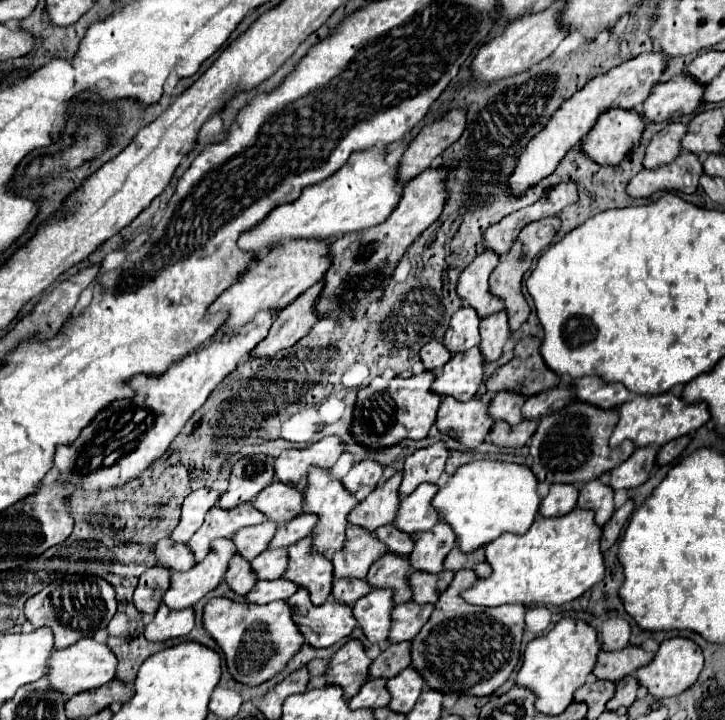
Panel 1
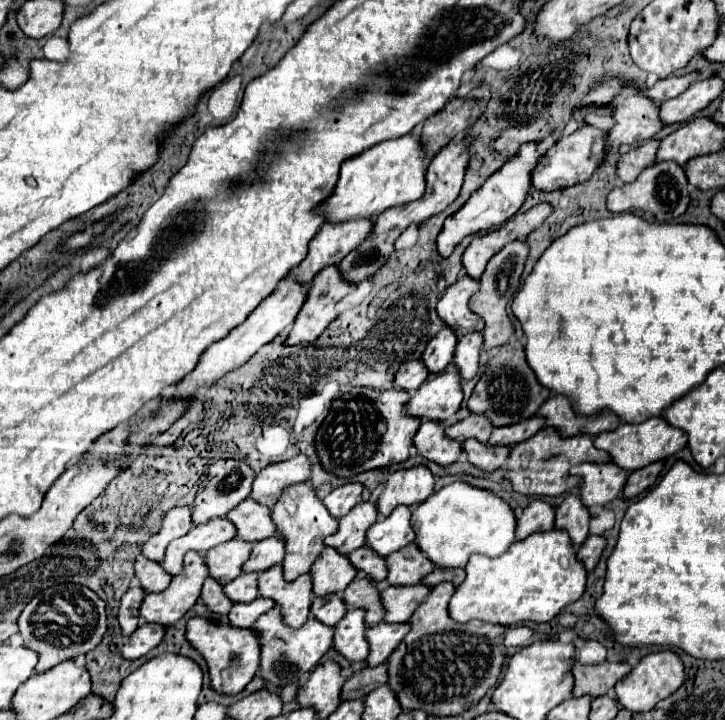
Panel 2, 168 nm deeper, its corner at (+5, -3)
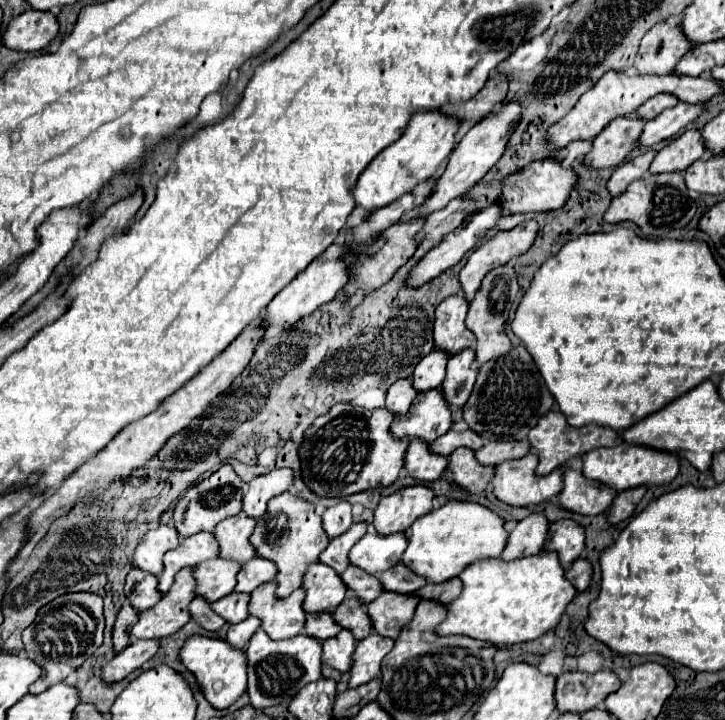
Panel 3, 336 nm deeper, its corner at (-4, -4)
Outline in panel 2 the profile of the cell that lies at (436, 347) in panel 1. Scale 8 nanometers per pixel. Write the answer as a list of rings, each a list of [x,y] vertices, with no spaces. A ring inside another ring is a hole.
[[[407,362],[399,368],[399,372],[395,374],[395,380],[393,380],[393,386],[399,388],[399,390],[405,390],[405,392],[413,392],[417,390],[425,378],[427,378],[427,370],[423,370],[421,362]]]

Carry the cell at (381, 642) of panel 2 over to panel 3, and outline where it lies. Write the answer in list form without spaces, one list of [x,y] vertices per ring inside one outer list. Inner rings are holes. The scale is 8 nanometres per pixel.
[[[368,635],[362,639],[354,653],[354,665],[352,665],[352,677],[350,687],[358,687],[362,683],[368,683],[370,679],[376,679],[380,675],[382,659],[392,651],[394,639],[384,639],[382,635]]]

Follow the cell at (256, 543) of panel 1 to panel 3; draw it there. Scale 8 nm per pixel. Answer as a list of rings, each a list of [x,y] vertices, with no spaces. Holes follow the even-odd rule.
[[[208,559],[194,569],[194,577],[198,581],[196,593],[208,601],[222,599],[232,593],[236,587],[236,575],[240,571],[240,563],[234,559]]]

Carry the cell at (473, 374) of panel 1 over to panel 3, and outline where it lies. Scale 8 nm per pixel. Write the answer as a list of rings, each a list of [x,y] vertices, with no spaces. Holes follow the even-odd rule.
[[[432,389],[420,393],[406,415],[400,415],[392,423],[396,437],[420,437],[432,443],[452,427],[452,407],[444,399],[444,391]]]

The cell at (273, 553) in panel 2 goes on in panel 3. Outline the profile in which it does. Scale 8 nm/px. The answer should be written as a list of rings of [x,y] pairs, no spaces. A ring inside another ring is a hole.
[[[254,557],[254,559],[250,559],[248,563],[242,565],[242,569],[238,573],[238,585],[236,585],[234,591],[250,593],[258,585],[268,583],[268,581],[274,581],[276,579],[274,575],[276,575],[276,565],[270,559]]]

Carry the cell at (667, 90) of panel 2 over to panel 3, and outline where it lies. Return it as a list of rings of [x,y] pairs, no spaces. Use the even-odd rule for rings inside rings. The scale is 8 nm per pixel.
[[[660,93],[660,95],[656,95],[654,99],[648,99],[644,105],[640,105],[640,107],[638,107],[638,115],[640,115],[642,119],[654,119],[654,117],[660,115],[664,109],[674,107],[676,103],[678,103],[678,99],[672,99],[672,95]]]

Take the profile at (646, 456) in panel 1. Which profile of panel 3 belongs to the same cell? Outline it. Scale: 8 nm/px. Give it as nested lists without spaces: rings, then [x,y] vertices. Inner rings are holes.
[[[568,469],[564,471],[564,489],[558,495],[558,505],[582,515],[600,515],[608,511],[614,495],[616,491],[610,487],[600,487],[600,483],[584,479],[580,471]]]

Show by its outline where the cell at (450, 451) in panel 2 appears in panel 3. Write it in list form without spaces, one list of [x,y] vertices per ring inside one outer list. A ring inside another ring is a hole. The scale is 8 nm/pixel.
[[[412,439],[404,459],[404,467],[408,469],[408,473],[420,481],[436,481],[448,469],[448,459],[432,455],[428,447],[428,443],[416,443],[416,439]]]

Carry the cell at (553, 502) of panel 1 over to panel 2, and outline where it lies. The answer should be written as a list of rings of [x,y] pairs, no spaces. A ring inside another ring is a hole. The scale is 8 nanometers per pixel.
[[[533,500],[523,514],[517,518],[517,526],[515,526],[515,540],[525,540],[527,536],[535,534],[535,532],[547,532],[553,530],[553,522],[555,522],[555,510],[553,506],[549,506],[543,500]]]

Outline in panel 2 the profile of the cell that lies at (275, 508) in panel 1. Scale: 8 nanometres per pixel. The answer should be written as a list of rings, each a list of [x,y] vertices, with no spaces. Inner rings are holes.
[[[247,498],[237,508],[227,512],[225,518],[237,528],[237,540],[257,542],[275,536],[275,524],[271,522],[269,510],[269,506],[255,506],[255,502]]]

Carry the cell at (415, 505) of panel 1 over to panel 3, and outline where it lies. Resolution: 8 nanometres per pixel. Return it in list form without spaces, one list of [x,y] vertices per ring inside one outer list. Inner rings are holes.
[[[370,531],[352,547],[350,563],[362,567],[366,573],[378,575],[392,569],[400,561],[404,547],[408,547],[406,533],[376,535],[376,531]]]

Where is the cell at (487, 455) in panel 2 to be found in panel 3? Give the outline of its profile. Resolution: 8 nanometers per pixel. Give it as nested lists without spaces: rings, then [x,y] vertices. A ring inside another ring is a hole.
[[[460,447],[448,459],[450,459],[448,469],[454,471],[454,481],[466,491],[482,493],[492,481],[494,467],[484,467],[482,463],[476,463],[476,455],[472,449]]]

